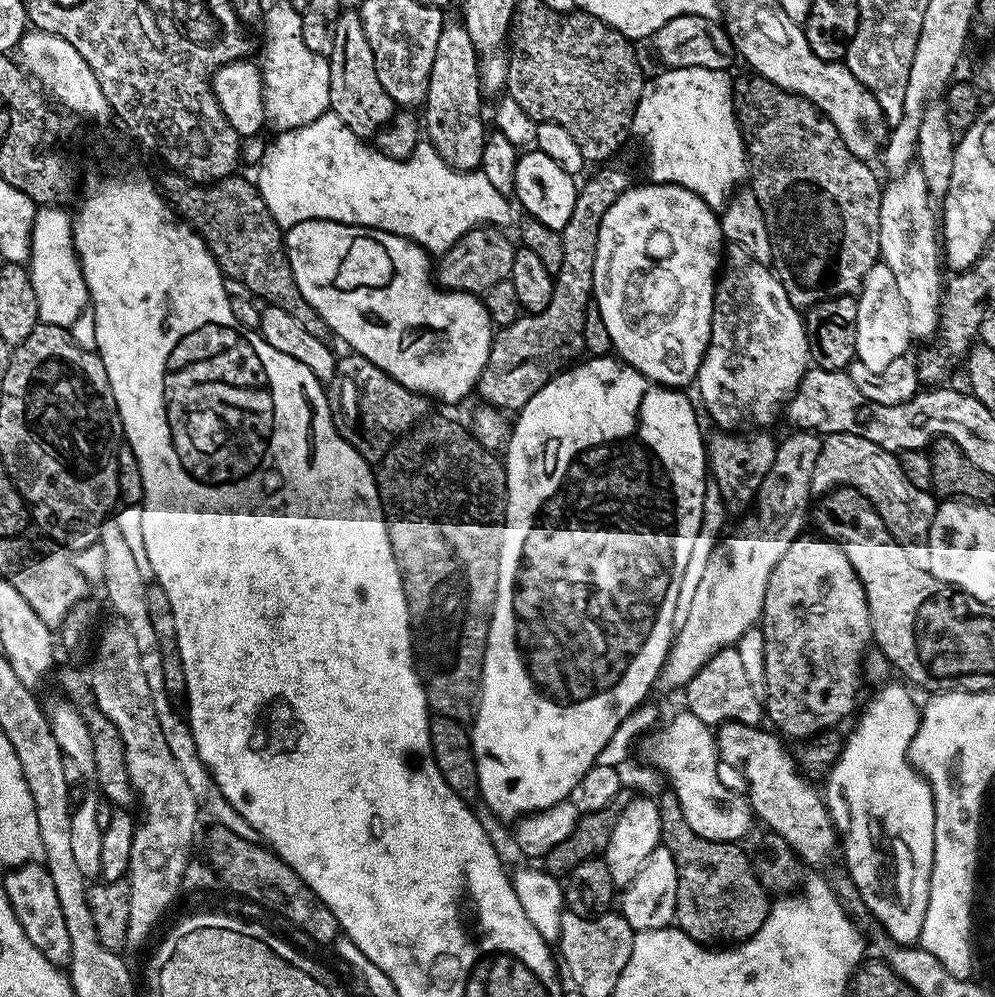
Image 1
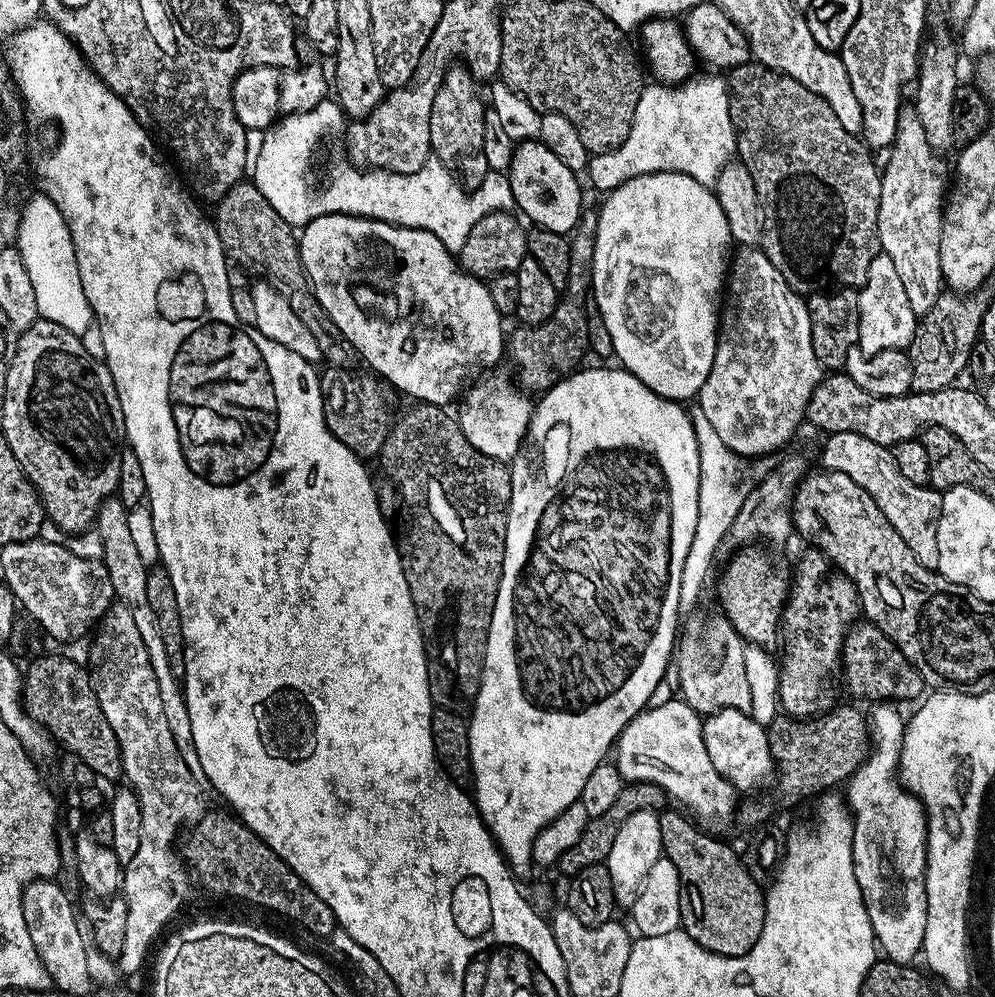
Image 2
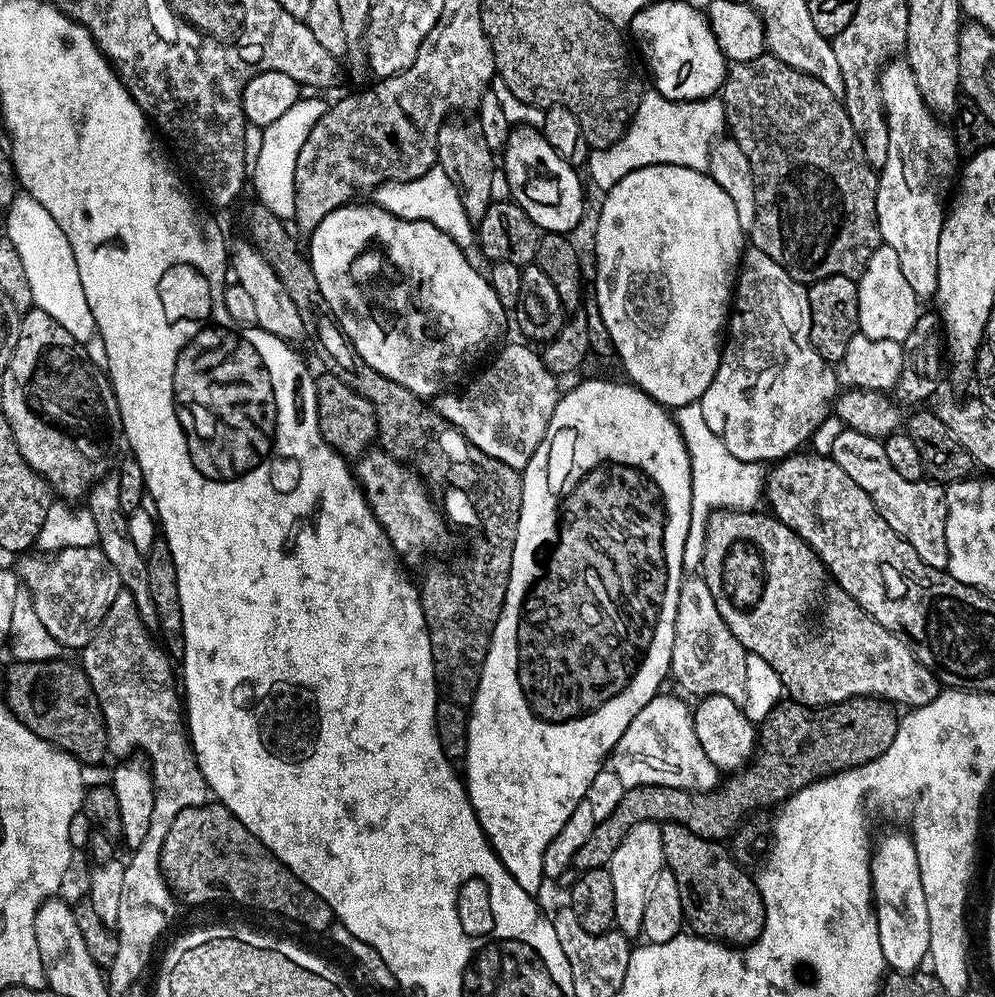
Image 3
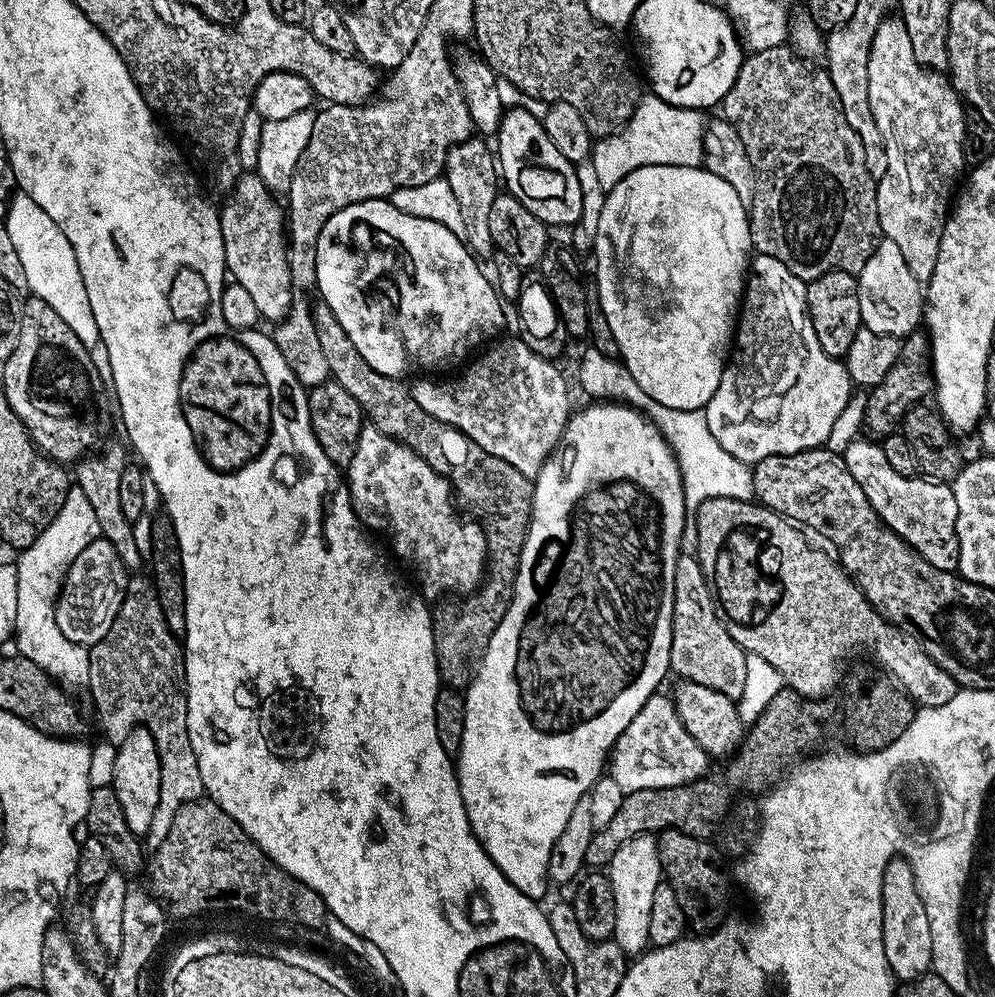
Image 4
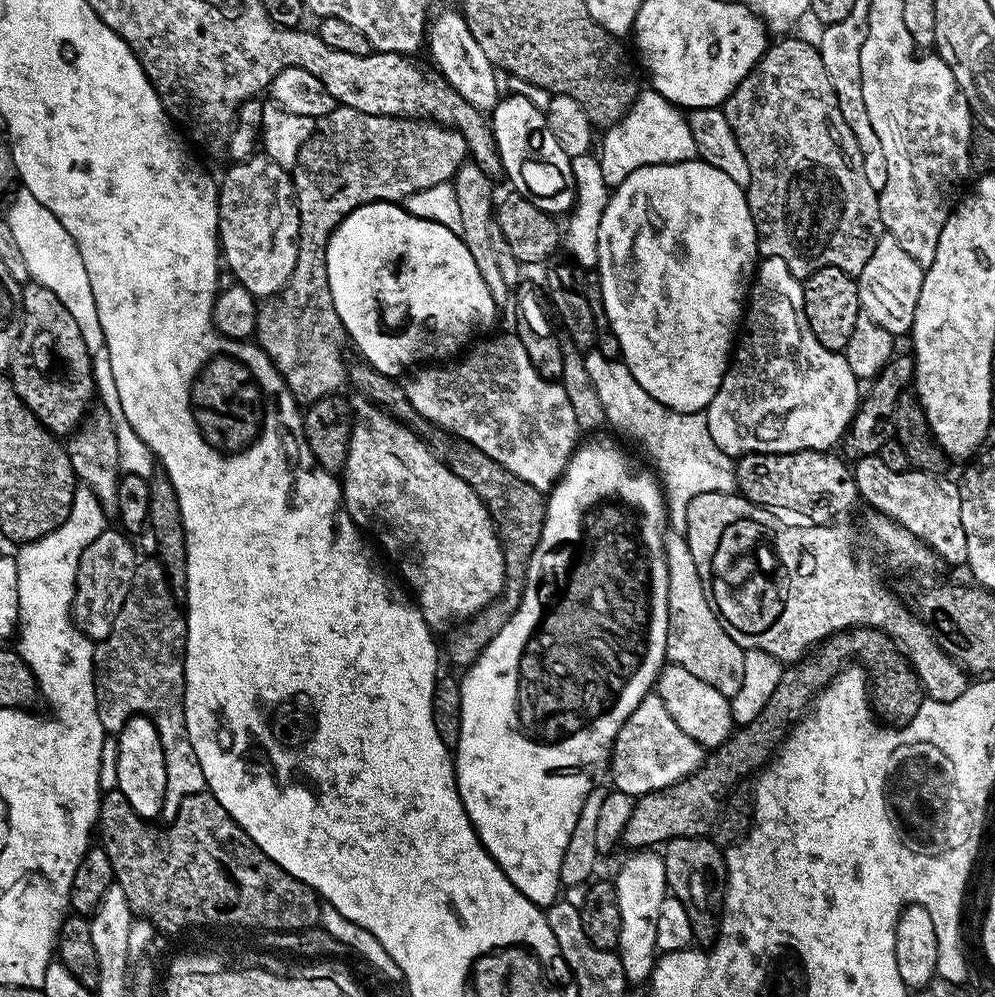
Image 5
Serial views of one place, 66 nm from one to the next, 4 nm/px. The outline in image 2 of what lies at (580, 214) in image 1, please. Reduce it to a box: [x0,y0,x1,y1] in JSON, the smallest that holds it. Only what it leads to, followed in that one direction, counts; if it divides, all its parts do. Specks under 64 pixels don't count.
[506,211,596,393]

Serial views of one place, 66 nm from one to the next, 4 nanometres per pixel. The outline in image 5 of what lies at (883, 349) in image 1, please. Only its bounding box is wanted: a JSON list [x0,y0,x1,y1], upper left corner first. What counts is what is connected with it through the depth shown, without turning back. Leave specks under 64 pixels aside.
[858,235,924,337]

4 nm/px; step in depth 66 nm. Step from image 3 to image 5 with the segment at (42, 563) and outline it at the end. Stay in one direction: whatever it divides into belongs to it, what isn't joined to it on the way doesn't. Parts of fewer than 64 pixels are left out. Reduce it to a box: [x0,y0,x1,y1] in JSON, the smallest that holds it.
[72,530,138,642]

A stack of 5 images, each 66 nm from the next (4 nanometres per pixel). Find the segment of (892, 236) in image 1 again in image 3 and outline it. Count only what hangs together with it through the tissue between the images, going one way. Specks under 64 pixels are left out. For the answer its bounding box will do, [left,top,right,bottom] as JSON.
[876,59,958,298]

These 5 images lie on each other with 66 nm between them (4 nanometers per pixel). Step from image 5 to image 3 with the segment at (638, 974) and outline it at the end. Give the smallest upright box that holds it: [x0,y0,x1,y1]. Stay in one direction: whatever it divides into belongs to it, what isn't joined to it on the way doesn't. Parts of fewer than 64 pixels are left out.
[607,822,665,938]

